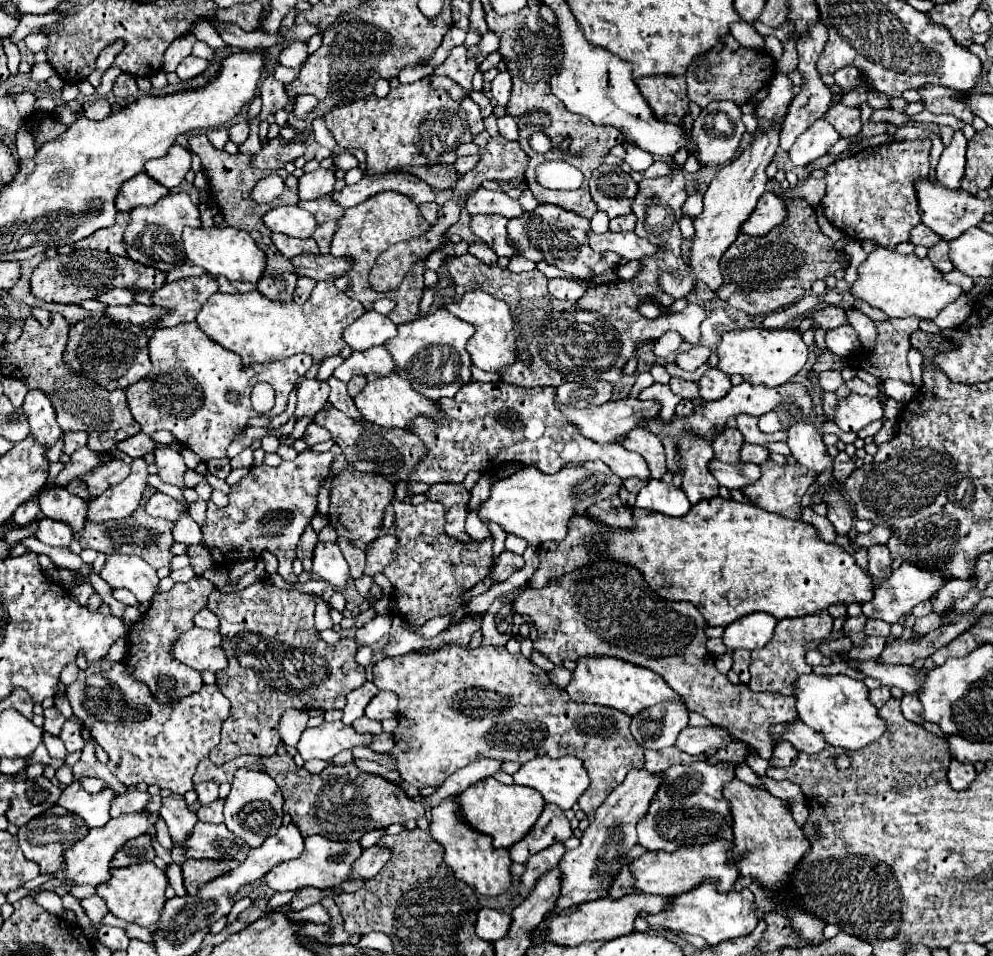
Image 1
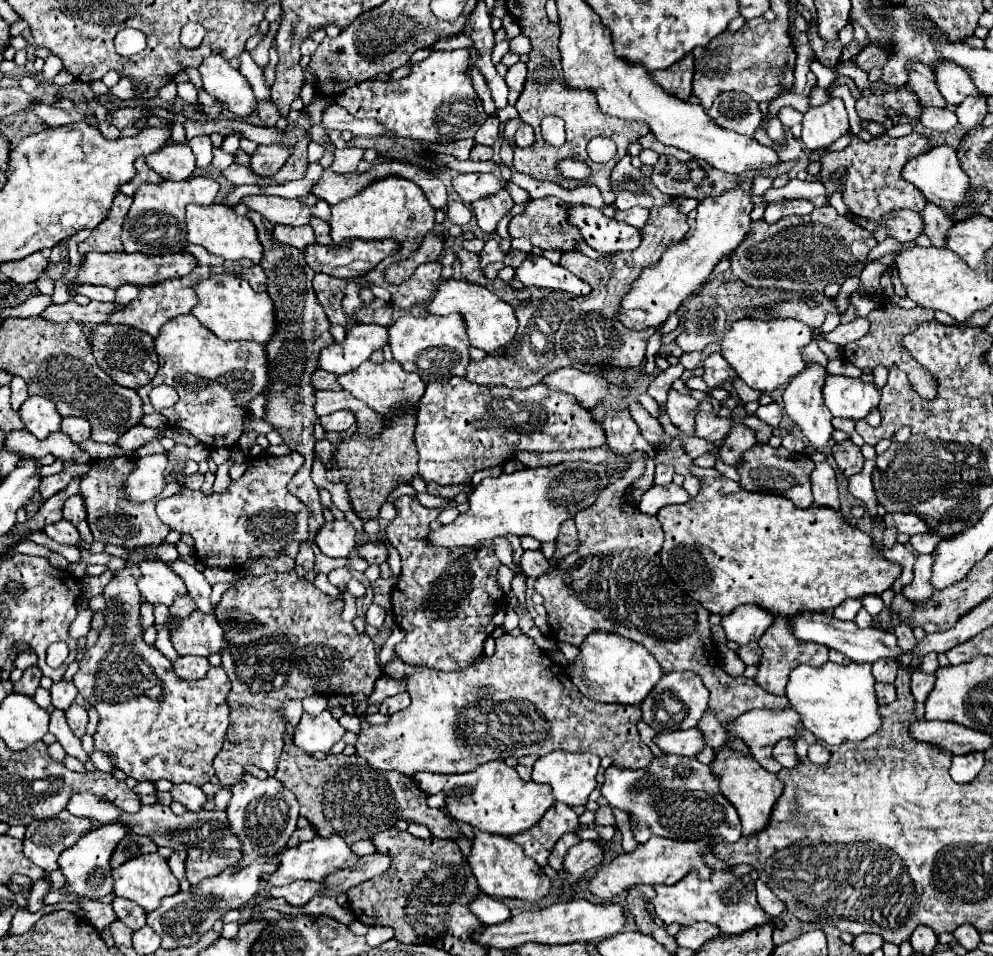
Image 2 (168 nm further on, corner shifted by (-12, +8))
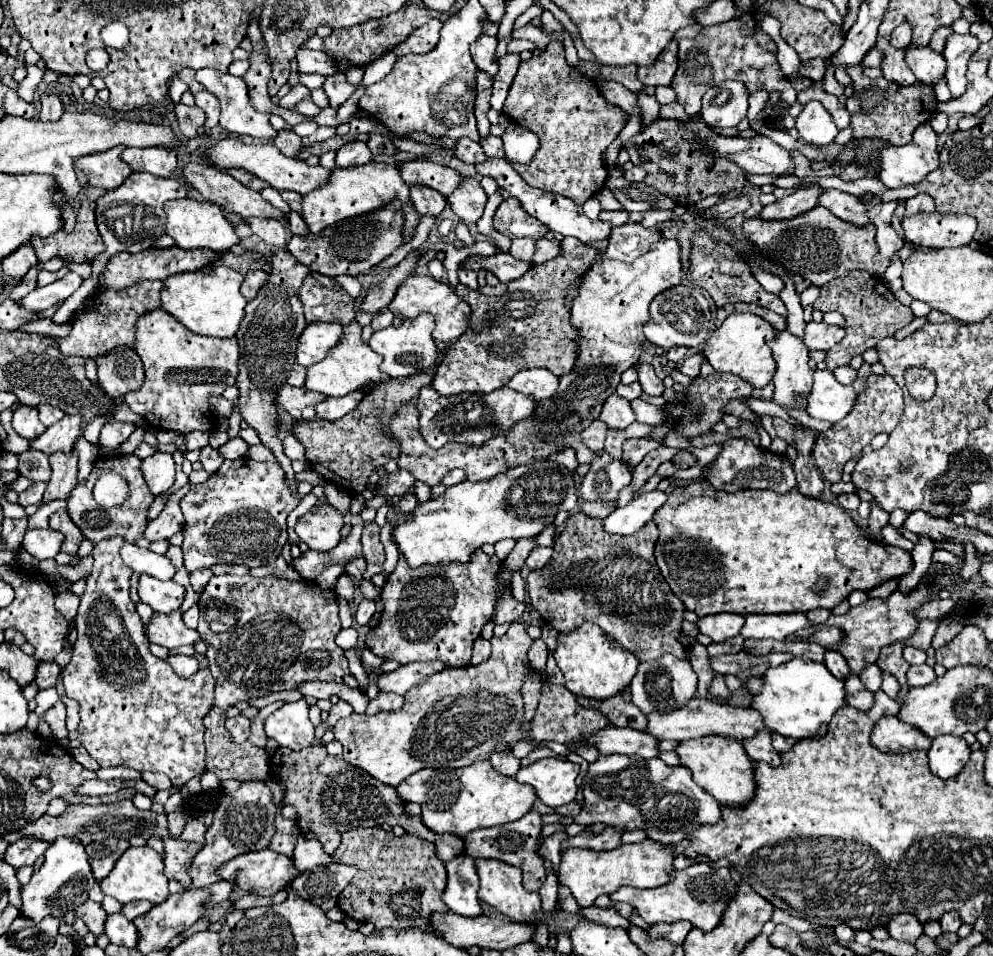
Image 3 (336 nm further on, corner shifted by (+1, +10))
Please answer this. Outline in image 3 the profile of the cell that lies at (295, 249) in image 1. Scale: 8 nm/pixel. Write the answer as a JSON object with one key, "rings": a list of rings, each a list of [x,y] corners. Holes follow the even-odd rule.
{"rings":[[[251,218],[251,220],[245,220],[253,234],[257,234],[263,242],[271,244],[271,246],[285,246],[287,244],[287,230],[285,226],[279,222],[279,220],[271,220],[271,218]]]}

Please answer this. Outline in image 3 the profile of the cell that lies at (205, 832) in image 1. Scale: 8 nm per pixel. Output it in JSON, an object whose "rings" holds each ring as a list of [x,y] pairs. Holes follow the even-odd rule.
{"rings":[[[121,800],[121,802],[113,802],[113,804],[99,804],[99,806],[75,804],[75,806],[69,806],[67,812],[63,812],[57,818],[45,814],[39,820],[33,820],[31,824],[25,824],[19,832],[3,834],[1,838],[11,844],[11,842],[17,842],[19,838],[25,838],[25,836],[45,840],[45,842],[53,842],[55,838],[65,836],[65,838],[79,838],[79,840],[83,840],[83,844],[89,844],[93,840],[99,842],[99,840],[105,840],[105,838],[125,838],[125,840],[129,840],[131,836],[137,836],[137,834],[145,840],[149,840],[151,836],[167,838],[169,836],[167,814],[155,814],[151,810],[147,810],[147,812],[137,810],[131,800]]]}

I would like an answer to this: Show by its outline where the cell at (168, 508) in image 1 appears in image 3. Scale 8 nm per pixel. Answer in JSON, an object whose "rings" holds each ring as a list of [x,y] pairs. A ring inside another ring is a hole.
{"rings":[[[249,458],[225,460],[221,468],[209,476],[207,482],[191,486],[191,490],[181,498],[181,510],[185,516],[183,524],[183,558],[189,572],[211,568],[213,564],[237,564],[247,568],[257,568],[279,558],[281,548],[287,544],[287,514],[297,508],[301,498],[295,498],[289,484],[285,482],[283,468],[275,462],[255,462]]]}

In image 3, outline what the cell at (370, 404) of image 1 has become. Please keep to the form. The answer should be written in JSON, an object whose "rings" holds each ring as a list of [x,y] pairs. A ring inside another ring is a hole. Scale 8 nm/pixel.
{"rings":[[[353,320],[349,326],[345,326],[343,340],[335,344],[331,354],[327,354],[319,364],[307,368],[305,388],[313,392],[321,392],[325,396],[345,396],[353,390],[369,390],[383,380],[383,374],[379,372],[379,364],[381,364],[381,356],[375,354],[367,346],[367,342],[363,342],[361,326]]]}

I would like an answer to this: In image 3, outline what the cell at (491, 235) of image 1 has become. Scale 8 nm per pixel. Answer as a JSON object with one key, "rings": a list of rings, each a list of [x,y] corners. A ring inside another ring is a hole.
{"rings":[[[465,176],[459,182],[459,188],[447,196],[447,202],[451,210],[463,220],[463,222],[477,222],[483,216],[483,208],[487,204],[487,194],[483,192],[479,180]]]}

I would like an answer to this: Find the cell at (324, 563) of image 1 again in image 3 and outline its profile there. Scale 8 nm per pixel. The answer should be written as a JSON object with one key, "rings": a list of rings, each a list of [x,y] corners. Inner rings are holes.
{"rings":[[[317,504],[305,516],[301,516],[295,524],[295,532],[301,542],[305,542],[311,550],[327,552],[339,544],[341,528],[345,524],[343,514],[329,504]]]}

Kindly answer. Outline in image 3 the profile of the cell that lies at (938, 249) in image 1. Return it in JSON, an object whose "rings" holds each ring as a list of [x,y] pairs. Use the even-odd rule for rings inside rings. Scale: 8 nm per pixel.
{"rings":[[[917,194],[917,196],[909,198],[909,200],[905,200],[905,208],[907,208],[905,216],[913,216],[917,212],[931,212],[931,210],[935,210],[935,202],[927,194]]]}

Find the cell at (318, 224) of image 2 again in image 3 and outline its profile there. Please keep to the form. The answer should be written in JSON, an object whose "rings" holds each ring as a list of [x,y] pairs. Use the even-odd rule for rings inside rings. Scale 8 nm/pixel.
{"rings":[[[291,212],[289,214],[289,232],[291,234],[309,234],[309,230],[307,230],[307,226],[305,226],[305,220],[301,220],[301,214],[297,214],[297,212]]]}

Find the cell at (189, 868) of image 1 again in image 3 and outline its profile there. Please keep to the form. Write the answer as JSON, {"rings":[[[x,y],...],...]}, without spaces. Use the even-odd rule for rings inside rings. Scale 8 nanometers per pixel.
{"rings":[[[167,838],[163,840],[165,850],[163,850],[163,860],[165,860],[165,876],[171,880],[181,882],[183,886],[191,886],[191,878],[189,878],[189,866],[195,858],[195,854],[203,848],[201,844],[195,842],[183,842],[183,840],[175,840],[175,838]]]}

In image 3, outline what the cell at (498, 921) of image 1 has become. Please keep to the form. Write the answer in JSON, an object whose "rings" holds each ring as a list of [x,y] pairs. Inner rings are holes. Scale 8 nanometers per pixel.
{"rings":[[[471,856],[453,858],[447,866],[447,888],[443,892],[443,902],[451,912],[459,916],[479,916],[481,904],[477,898],[479,876]]]}

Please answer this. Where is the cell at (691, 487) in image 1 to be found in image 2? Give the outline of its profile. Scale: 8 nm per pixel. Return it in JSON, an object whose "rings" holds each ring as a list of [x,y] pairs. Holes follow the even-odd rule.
{"rings":[[[676,390],[668,392],[668,402],[666,402],[666,412],[672,420],[672,424],[686,436],[692,436],[696,430],[696,416],[700,414],[698,402],[692,396],[678,394]]]}

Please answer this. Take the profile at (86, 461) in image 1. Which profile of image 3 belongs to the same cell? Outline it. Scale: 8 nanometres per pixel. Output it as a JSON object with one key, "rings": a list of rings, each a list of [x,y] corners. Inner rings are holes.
{"rings":[[[33,482],[33,486],[29,488],[29,490],[25,490],[25,492],[21,492],[19,494],[19,500],[17,500],[17,504],[21,504],[21,506],[29,506],[29,504],[39,504],[43,498],[43,492],[45,492],[45,482]]]}

